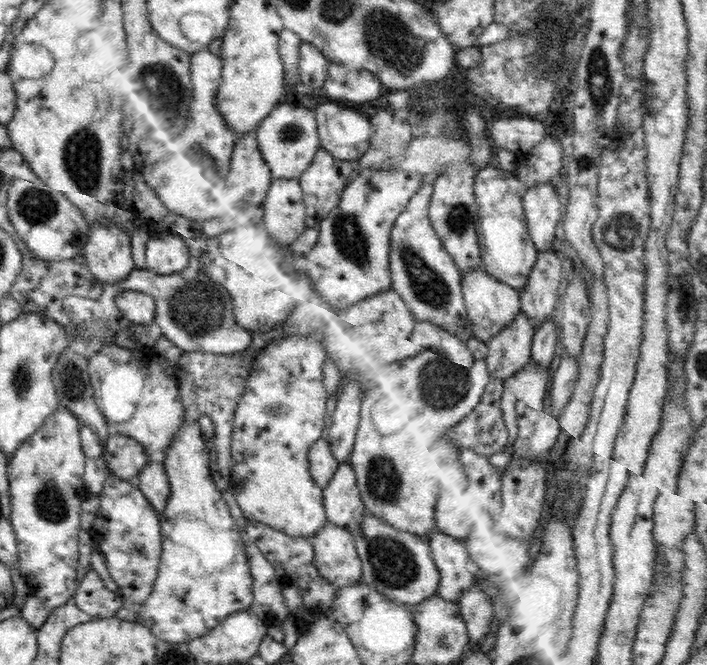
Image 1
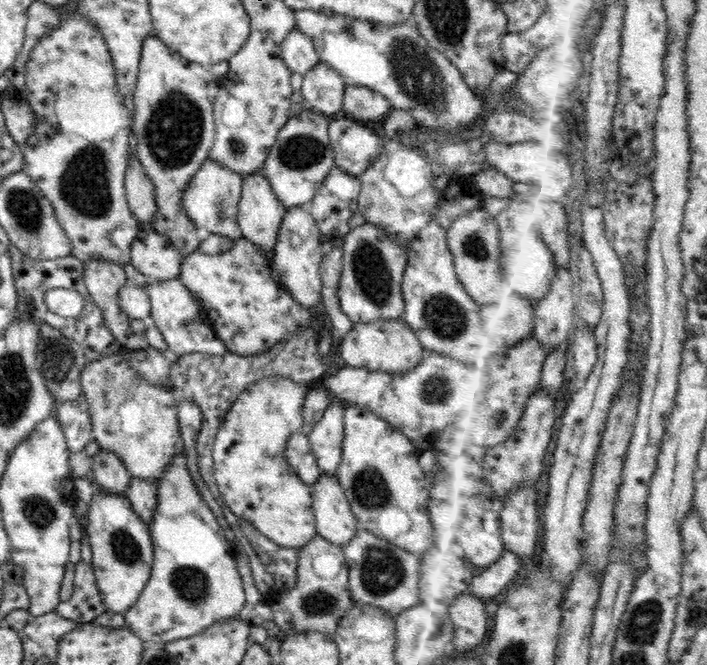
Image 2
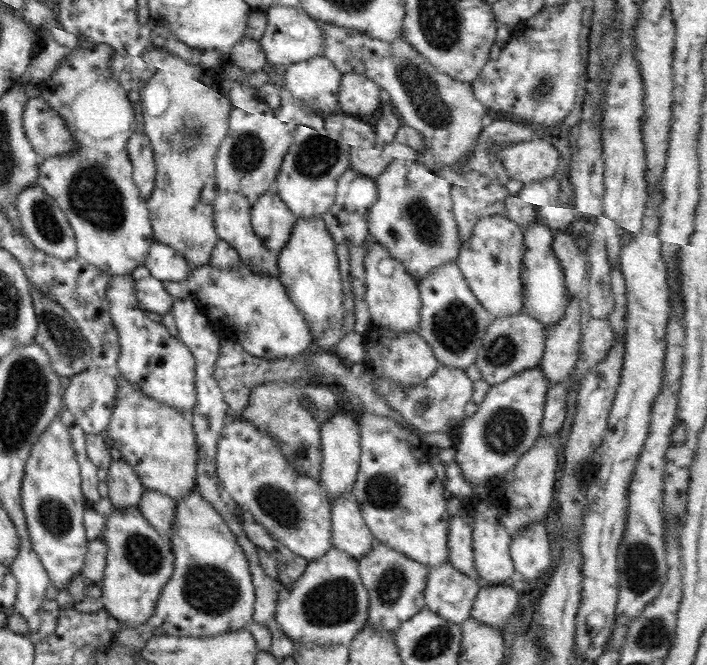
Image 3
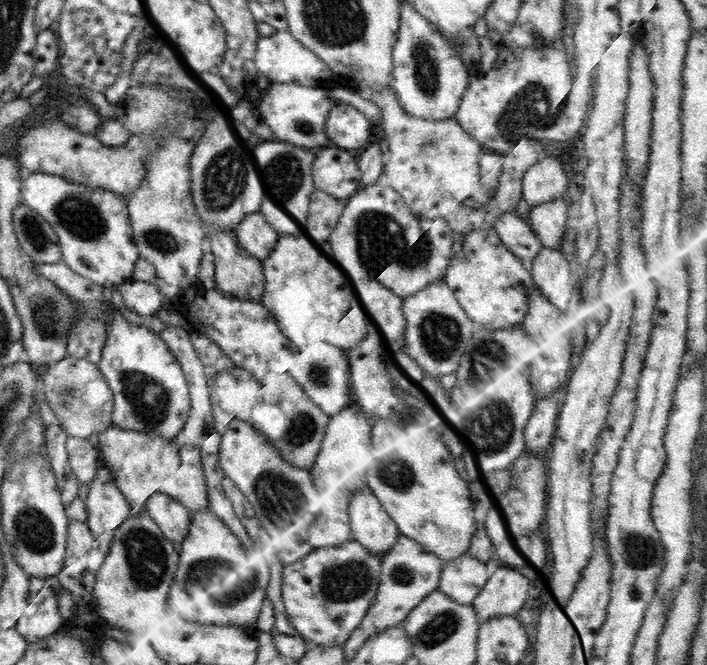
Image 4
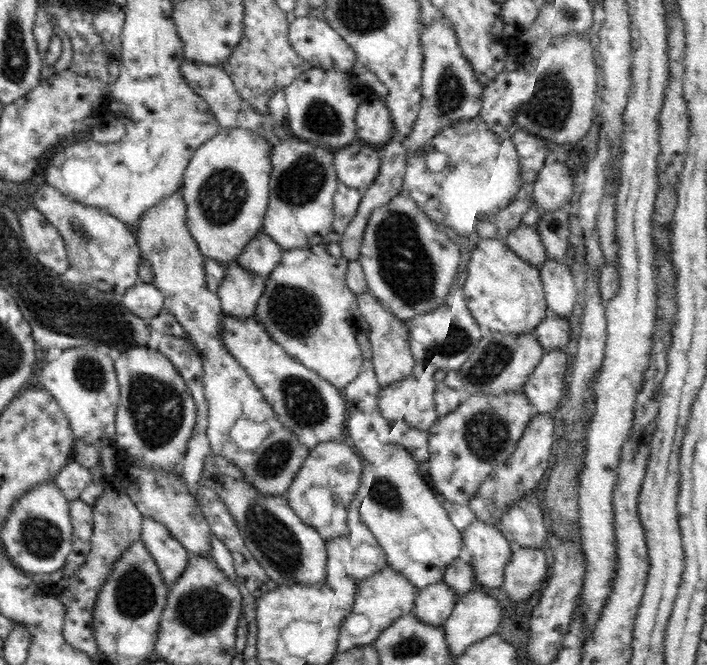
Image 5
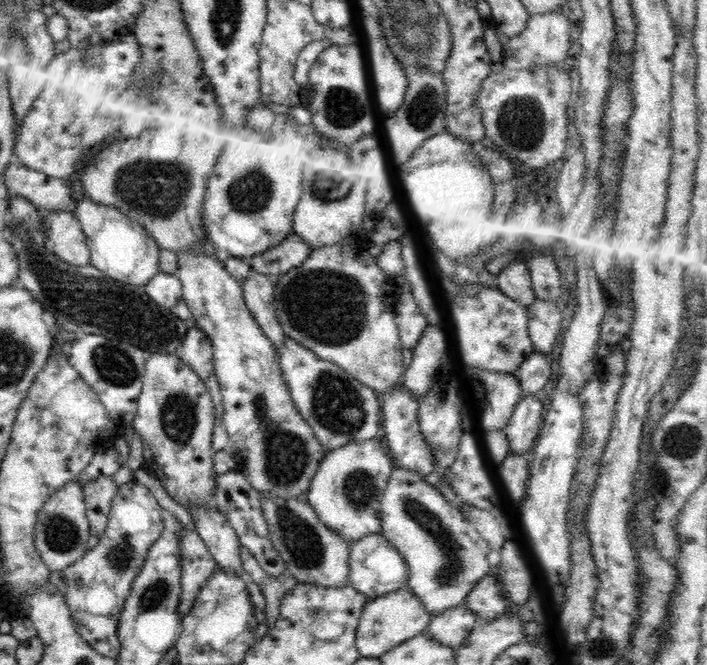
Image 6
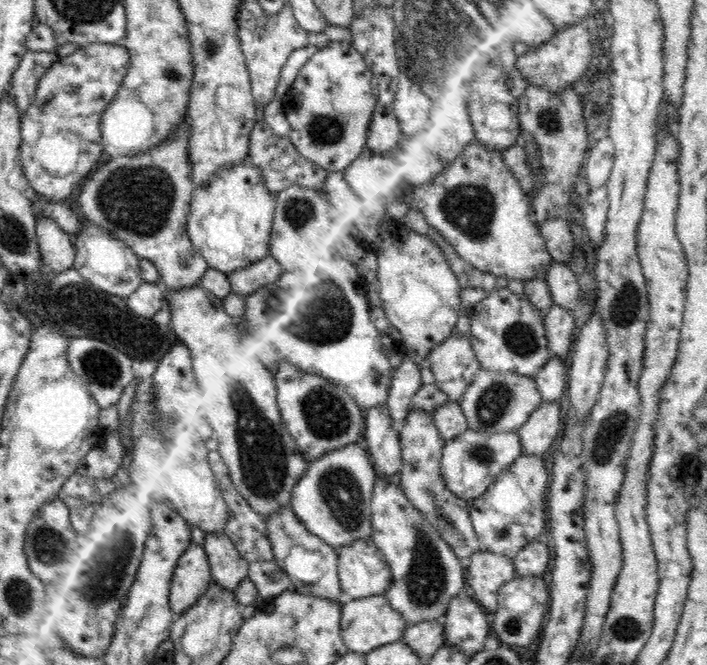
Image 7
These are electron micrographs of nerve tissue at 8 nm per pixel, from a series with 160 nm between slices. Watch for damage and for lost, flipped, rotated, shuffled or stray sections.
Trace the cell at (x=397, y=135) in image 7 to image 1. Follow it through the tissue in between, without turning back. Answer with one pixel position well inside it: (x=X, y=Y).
(x=361, y=87)

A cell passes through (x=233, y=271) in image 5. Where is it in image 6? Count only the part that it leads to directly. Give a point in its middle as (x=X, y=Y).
(x=259, y=290)

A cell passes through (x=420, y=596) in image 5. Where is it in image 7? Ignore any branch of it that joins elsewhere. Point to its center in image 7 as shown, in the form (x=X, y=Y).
(x=425, y=638)

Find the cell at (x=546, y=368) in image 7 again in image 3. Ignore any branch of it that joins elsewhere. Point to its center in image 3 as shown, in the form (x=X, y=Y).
(x=546, y=298)

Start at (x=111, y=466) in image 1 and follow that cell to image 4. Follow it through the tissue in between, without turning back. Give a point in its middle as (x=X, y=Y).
(x=108, y=512)

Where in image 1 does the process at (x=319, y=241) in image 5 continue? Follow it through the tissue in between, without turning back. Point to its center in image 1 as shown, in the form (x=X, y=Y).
(x=288, y=140)

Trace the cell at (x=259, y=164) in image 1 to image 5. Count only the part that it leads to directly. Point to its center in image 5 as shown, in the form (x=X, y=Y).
(x=262, y=256)

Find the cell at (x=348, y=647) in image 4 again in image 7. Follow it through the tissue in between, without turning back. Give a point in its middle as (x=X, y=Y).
(x=365, y=624)

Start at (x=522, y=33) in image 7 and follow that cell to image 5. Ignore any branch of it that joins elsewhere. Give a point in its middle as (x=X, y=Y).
(x=519, y=11)

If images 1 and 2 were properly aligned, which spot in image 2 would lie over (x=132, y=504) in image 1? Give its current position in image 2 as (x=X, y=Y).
(x=119, y=503)

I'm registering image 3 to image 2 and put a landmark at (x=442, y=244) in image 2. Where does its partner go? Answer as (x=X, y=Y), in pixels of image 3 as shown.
(x=454, y=241)

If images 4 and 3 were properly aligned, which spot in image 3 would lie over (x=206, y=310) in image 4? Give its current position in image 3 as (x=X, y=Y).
(x=223, y=306)

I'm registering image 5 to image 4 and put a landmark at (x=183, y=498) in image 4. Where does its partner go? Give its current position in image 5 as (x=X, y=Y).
(x=168, y=518)

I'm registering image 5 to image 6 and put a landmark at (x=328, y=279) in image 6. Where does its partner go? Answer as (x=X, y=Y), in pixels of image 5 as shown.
(x=300, y=292)

